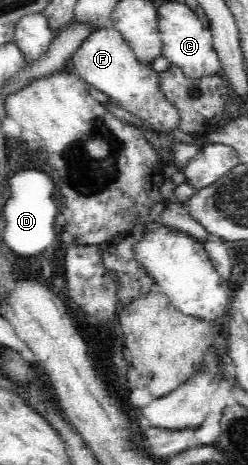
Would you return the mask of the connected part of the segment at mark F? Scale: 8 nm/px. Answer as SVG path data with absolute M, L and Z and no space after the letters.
M101 26L90 32L84 43L73 53L74 73L78 74L88 85L102 91L114 101L120 109L138 115L148 121L153 131L164 134L178 128L180 112L164 97L160 89L159 73L151 65L138 62L131 47L119 31L111 26Z

